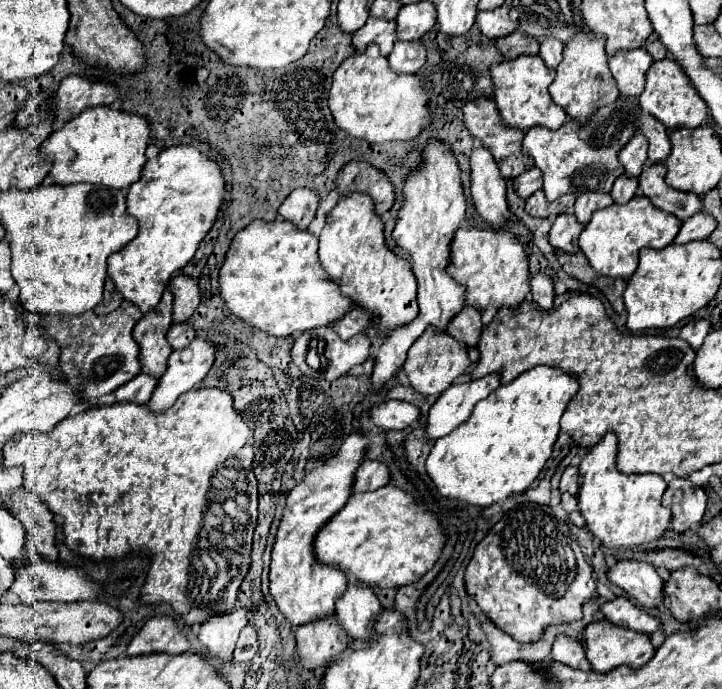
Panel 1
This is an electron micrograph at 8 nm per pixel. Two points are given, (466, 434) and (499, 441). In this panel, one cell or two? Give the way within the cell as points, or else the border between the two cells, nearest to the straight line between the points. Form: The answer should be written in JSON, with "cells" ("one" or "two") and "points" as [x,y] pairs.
{"cells":"one","points":[[465,435]]}

